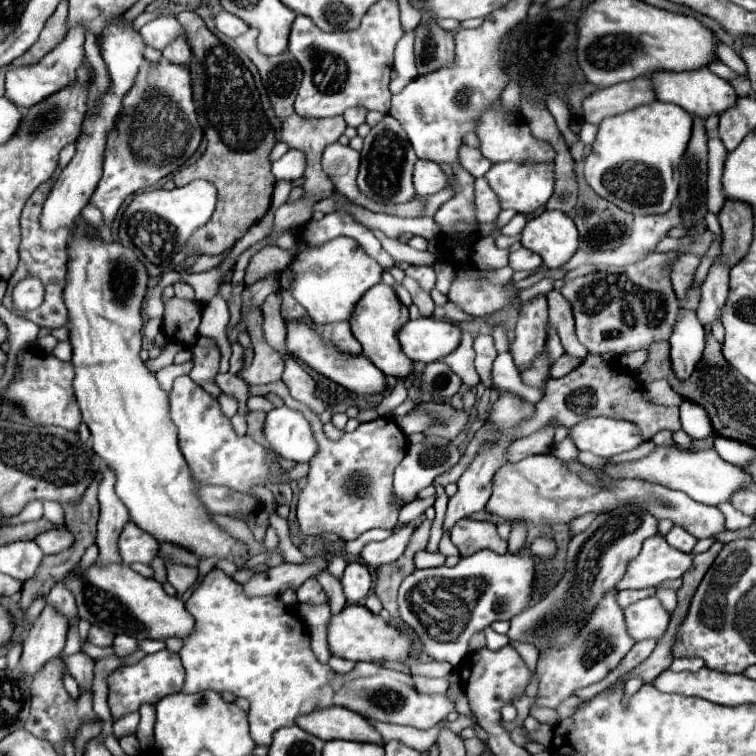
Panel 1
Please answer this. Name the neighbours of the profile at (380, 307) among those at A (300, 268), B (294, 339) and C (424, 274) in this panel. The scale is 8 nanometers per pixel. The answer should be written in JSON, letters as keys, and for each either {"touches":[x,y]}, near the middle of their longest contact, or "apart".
{"A":{"touches":[361,297]},"B":{"touches":[373,364]},"C":"apart"}

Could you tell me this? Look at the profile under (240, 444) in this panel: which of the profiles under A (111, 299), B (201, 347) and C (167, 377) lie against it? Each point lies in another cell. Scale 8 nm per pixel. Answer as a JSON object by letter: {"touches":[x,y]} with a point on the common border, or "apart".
{"A":{"touches":[178,442]},"B":{"touches":[192,380]},"C":{"touches":[175,379]}}

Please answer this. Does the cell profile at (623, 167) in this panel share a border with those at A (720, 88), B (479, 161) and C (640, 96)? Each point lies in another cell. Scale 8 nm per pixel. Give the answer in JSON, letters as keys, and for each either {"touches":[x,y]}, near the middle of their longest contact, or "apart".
{"A":{"touches":[676,105]},"B":"apart","C":{"touches":[627,111]}}

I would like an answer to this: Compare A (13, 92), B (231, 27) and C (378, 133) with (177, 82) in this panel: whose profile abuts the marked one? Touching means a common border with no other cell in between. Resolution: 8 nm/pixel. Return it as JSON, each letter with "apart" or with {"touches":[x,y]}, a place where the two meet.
{"A":"apart","B":"apart","C":"apart"}

